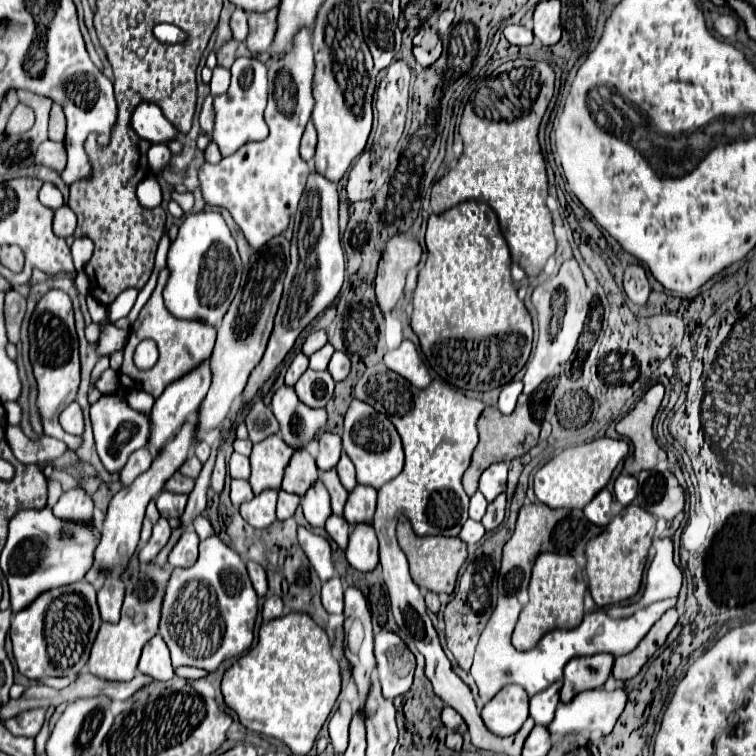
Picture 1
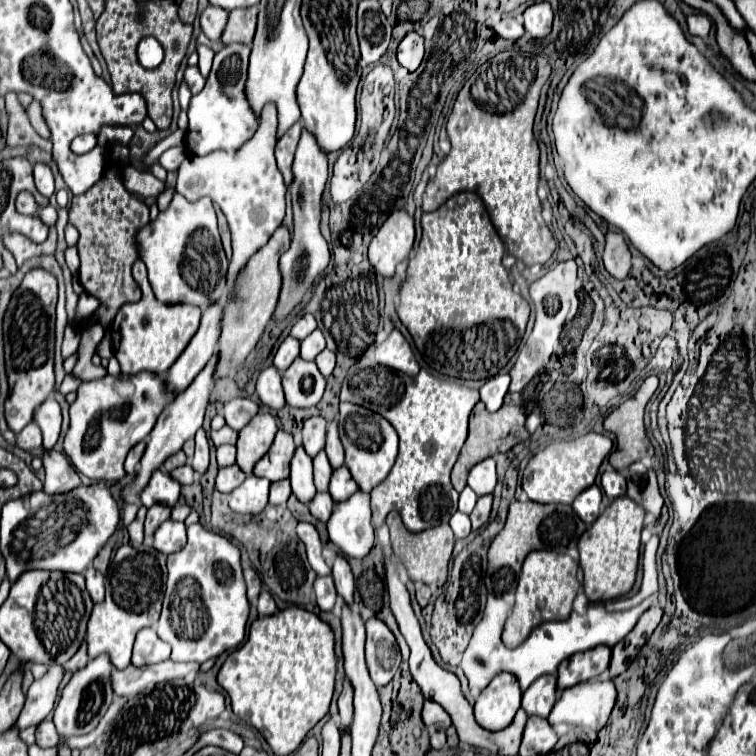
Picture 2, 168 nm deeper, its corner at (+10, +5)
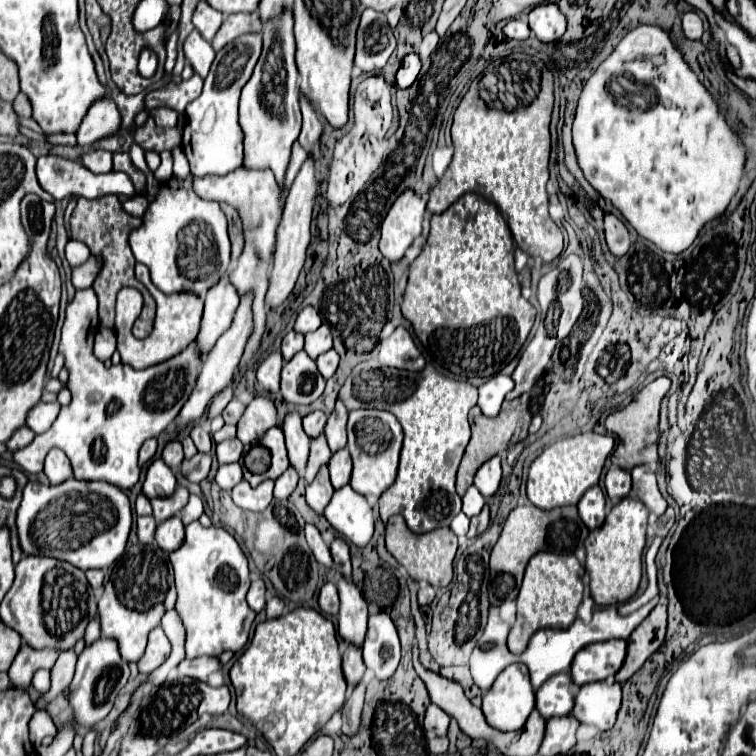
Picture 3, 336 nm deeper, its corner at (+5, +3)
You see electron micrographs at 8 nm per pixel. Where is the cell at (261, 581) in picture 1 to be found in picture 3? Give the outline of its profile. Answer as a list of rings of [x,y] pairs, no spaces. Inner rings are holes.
[[[255,579],[251,583],[249,593],[247,593],[247,603],[257,613],[265,607],[265,583],[263,583],[263,579]]]

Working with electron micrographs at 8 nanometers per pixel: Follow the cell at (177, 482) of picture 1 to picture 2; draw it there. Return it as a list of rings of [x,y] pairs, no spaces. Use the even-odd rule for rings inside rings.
[[[182,465],[182,467],[174,469],[172,475],[180,485],[190,485],[194,481],[194,469],[190,465]]]

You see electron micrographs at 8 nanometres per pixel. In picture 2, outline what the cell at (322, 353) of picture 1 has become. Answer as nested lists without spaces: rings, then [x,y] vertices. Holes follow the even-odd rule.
[[[314,329],[304,341],[302,341],[302,351],[300,351],[300,357],[306,359],[306,361],[314,361],[316,355],[326,347],[326,341],[324,341],[324,335],[320,329]]]

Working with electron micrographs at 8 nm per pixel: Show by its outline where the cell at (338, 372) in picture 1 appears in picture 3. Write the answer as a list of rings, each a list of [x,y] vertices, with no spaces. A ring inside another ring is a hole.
[[[329,349],[327,353],[323,353],[323,355],[317,357],[317,367],[319,367],[319,371],[321,371],[321,375],[325,379],[329,379],[329,377],[335,375],[337,365],[339,365],[339,355],[337,355],[335,349]]]

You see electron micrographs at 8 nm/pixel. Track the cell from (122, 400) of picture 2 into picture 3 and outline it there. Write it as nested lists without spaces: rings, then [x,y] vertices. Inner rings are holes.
[[[91,287],[77,291],[75,299],[67,305],[67,319],[63,325],[63,337],[61,337],[61,347],[59,347],[59,351],[65,355],[65,367],[69,369],[67,389],[71,391],[73,399],[67,407],[61,407],[61,413],[55,419],[55,425],[47,433],[37,435],[33,443],[27,445],[25,449],[15,451],[13,459],[15,463],[19,463],[23,471],[39,473],[43,471],[44,460],[49,449],[59,447],[69,457],[77,479],[107,481],[119,489],[131,489],[139,481],[139,465],[137,465],[139,447],[143,445],[143,441],[163,433],[175,421],[179,409],[183,407],[183,401],[187,401],[191,389],[195,387],[197,367],[201,365],[201,361],[199,357],[195,357],[195,349],[191,349],[189,345],[183,353],[179,353],[179,357],[173,357],[171,361],[165,361],[163,365],[153,365],[153,367],[135,371],[129,365],[119,363],[107,369],[93,354],[94,339],[98,328],[100,328],[100,321],[95,291]]]

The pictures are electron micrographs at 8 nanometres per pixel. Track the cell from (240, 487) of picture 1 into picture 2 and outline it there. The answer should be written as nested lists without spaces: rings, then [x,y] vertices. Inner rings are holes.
[[[230,465],[230,467],[220,467],[218,469],[218,477],[216,477],[216,489],[222,493],[230,493],[232,489],[236,489],[242,481],[246,479],[244,471],[238,465]]]

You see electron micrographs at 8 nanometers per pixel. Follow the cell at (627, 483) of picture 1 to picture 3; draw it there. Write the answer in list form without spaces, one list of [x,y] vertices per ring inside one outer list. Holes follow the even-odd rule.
[[[611,465],[611,469],[605,475],[605,489],[611,499],[627,497],[631,491],[631,473],[617,465]]]

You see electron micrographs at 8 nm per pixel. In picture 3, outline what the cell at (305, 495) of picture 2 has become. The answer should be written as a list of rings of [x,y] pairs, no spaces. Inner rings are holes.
[[[289,413],[283,423],[285,431],[285,443],[289,451],[289,461],[301,475],[307,469],[307,459],[309,459],[309,437],[301,427],[301,417],[297,413]]]

